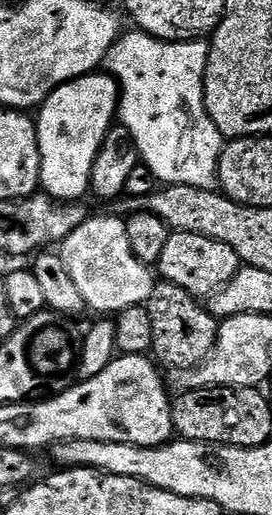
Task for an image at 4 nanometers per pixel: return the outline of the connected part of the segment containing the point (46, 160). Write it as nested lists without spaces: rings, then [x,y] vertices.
[[[93,73],[74,78],[68,84],[59,85],[56,91],[43,101],[40,112],[36,115],[38,127],[38,146],[41,151],[41,179],[43,194],[56,201],[77,201],[85,198],[89,192],[92,163],[112,124],[115,122],[120,107],[118,82],[108,73]]]

